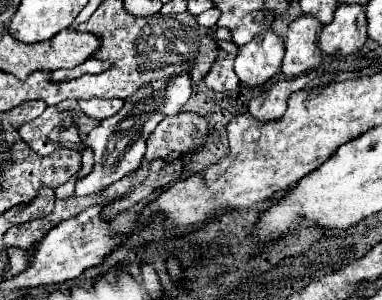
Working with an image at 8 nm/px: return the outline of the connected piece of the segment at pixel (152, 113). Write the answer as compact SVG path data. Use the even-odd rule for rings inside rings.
M182 72L174 80L170 80L170 84L164 84L164 80L156 80L154 84L148 84L146 88L140 88L132 98L126 98L124 108L118 114L102 120L100 126L94 128L86 136L84 144L94 154L92 172L82 176L76 182L74 194L70 198L80 198L80 196L86 196L86 194L102 192L112 182L116 182L116 180L128 176L130 172L134 172L140 166L142 156L146 152L146 136L158 126L158 122L162 120L164 114L174 114L174 112L182 110L182 106L190 98L190 94L192 94L190 78L186 76L186 72Z

